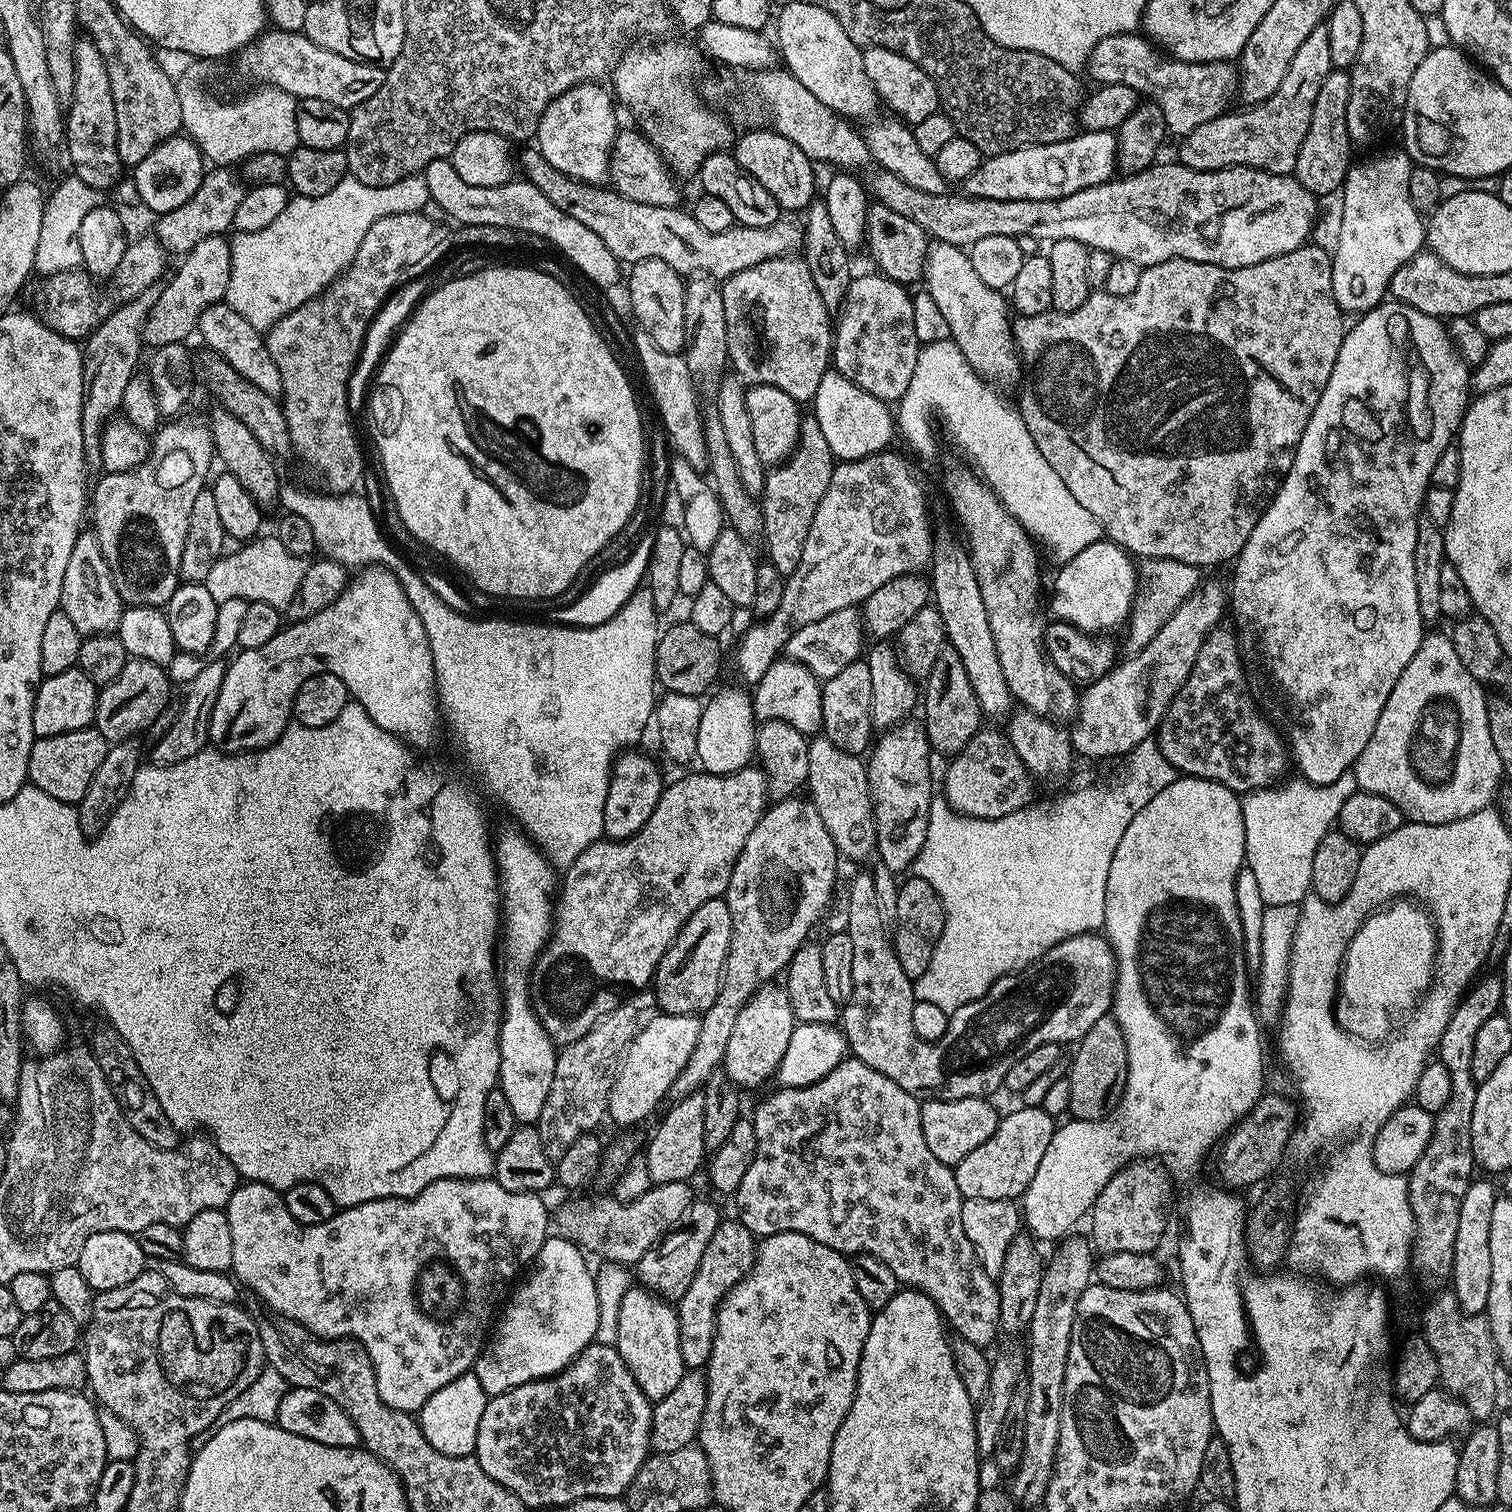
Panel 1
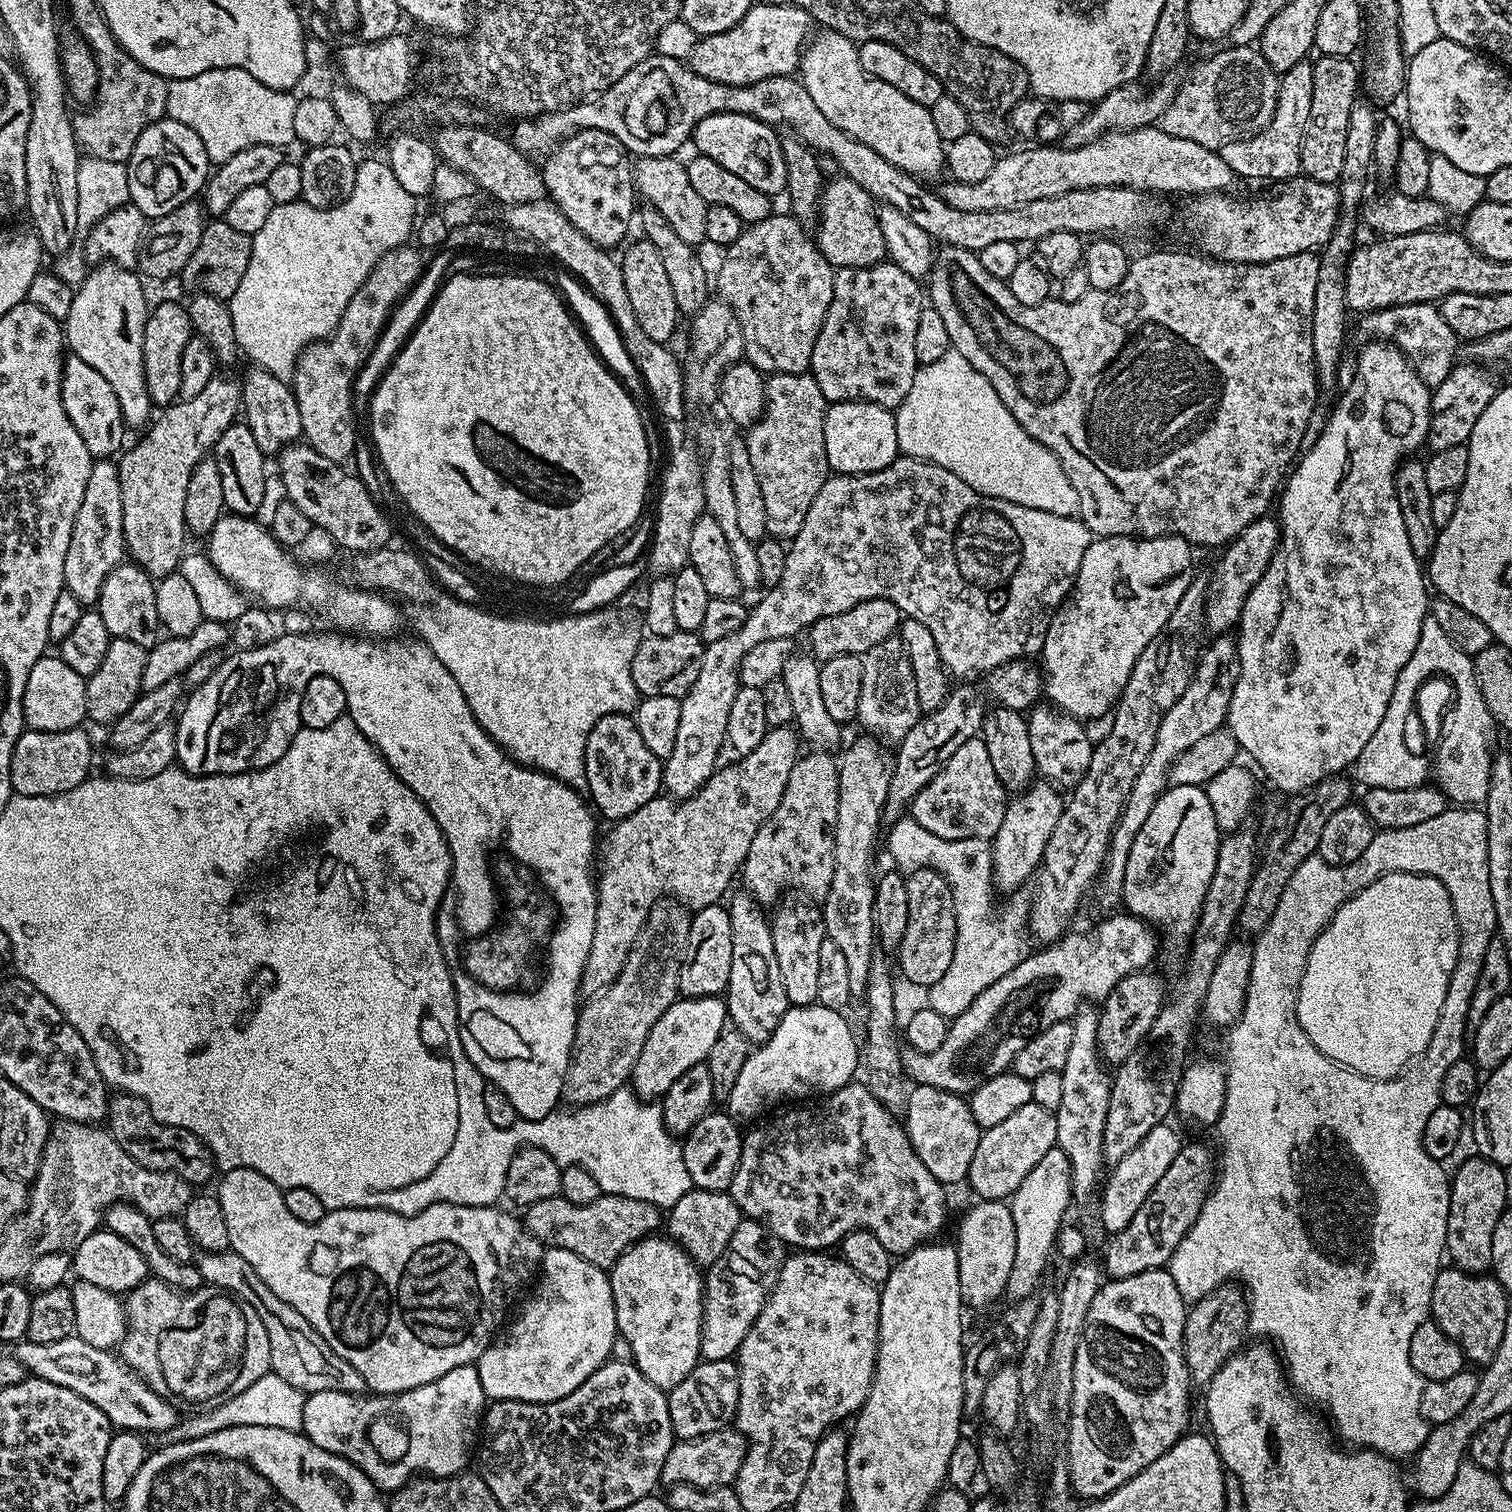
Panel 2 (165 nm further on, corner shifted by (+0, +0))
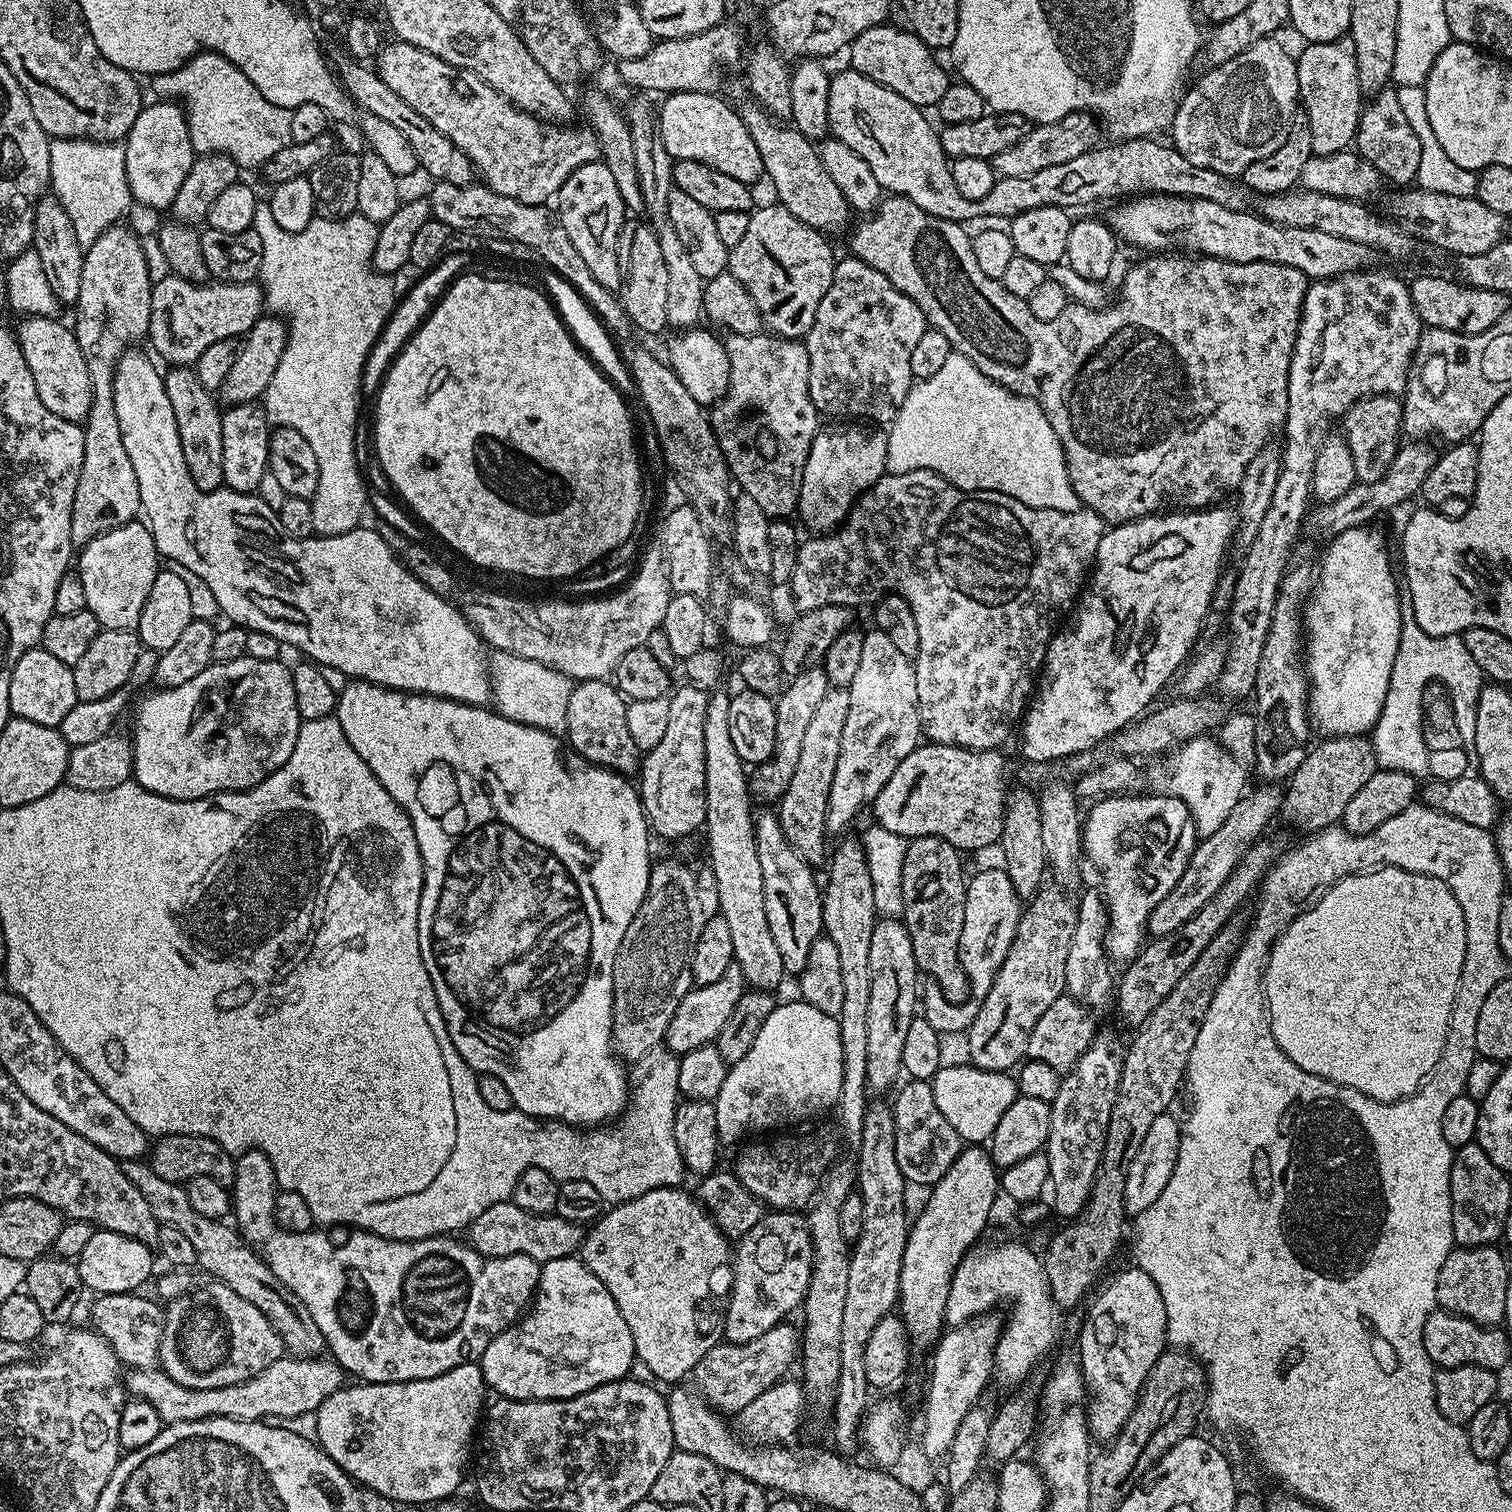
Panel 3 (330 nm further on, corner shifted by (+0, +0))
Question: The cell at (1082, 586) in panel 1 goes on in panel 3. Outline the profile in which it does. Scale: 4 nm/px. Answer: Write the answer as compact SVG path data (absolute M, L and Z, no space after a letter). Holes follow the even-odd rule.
M1213 506L1199 510L1172 510L1167 514L1144 516L1140 520L1131 520L1129 524L1118 524L1105 531L1102 542L1096 551L1094 567L1090 572L1092 592L1085 591L1074 605L1076 621L1072 624L1072 633L1069 636L1053 635L1052 641L1048 643L1048 653L1044 656L1044 666L1038 676L1038 687L1022 717L1022 727L1019 729L1019 732L1021 731L1020 752L1026 759L1033 760L1036 764L1044 764L1047 760L1060 760L1063 756L1071 758L1080 752L1096 747L1097 744L1109 739L1127 724L1143 717L1149 707L1147 704L1163 690L1164 683L1168 679L1169 683L1181 671L1182 665L1189 659L1188 651L1192 647L1194 647L1193 649L1197 647L1196 639L1200 636L1200 623L1210 616L1212 596L1225 571L1224 555L1227 554L1228 547L1233 547L1234 544L1234 512L1231 507L1224 507L1228 506Z

